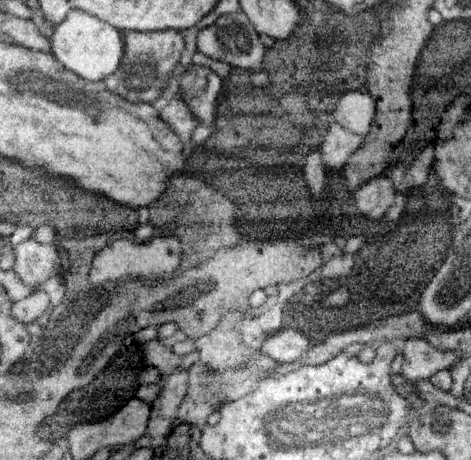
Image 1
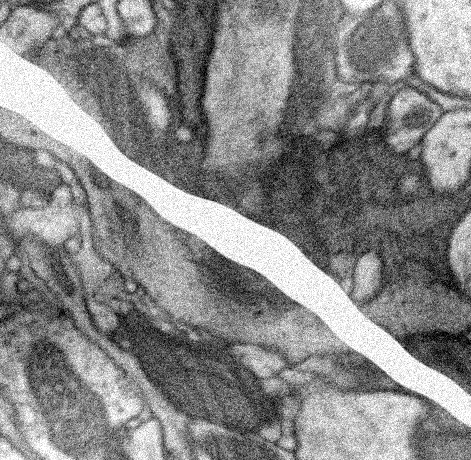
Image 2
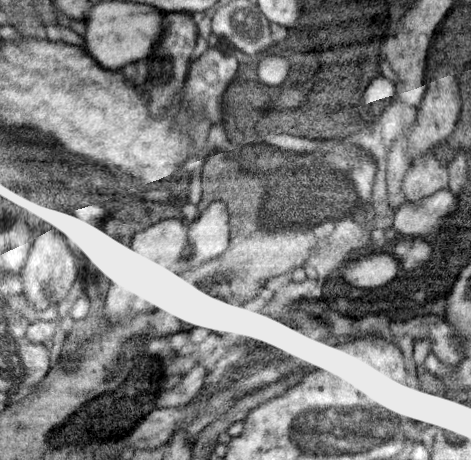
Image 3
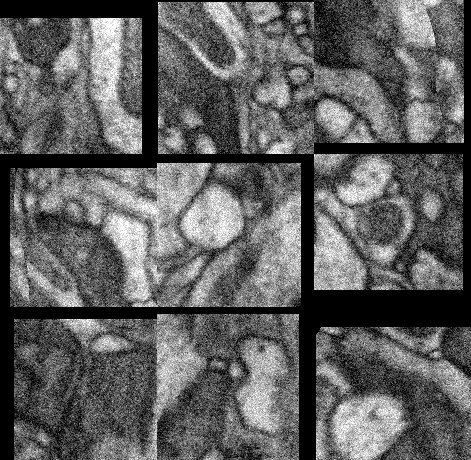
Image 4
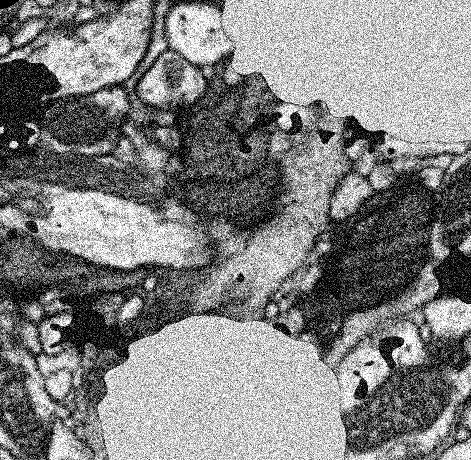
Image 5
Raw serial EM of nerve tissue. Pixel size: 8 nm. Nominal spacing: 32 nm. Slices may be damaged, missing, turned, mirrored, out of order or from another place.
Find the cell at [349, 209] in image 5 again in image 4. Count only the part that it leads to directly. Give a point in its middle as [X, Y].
[422, 125]

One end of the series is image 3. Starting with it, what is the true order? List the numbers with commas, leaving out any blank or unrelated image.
3, 4, 1, 2, 5

